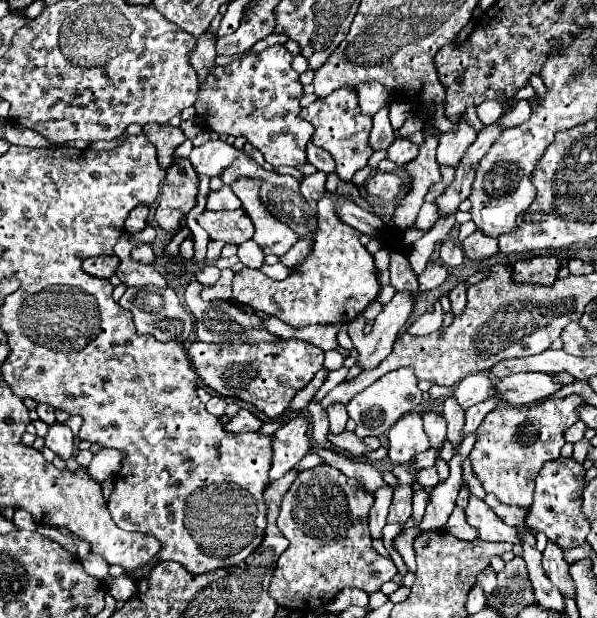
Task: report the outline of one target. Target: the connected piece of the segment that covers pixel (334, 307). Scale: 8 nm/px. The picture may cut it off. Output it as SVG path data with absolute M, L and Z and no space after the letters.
M326 195L318 201L318 231L314 237L314 249L284 281L272 281L258 269L244 267L232 281L232 299L276 315L298 328L314 323L348 323L360 315L376 299L380 283L374 259L360 243L360 231L344 223L336 213L336 205L344 201L354 199L350 195Z

